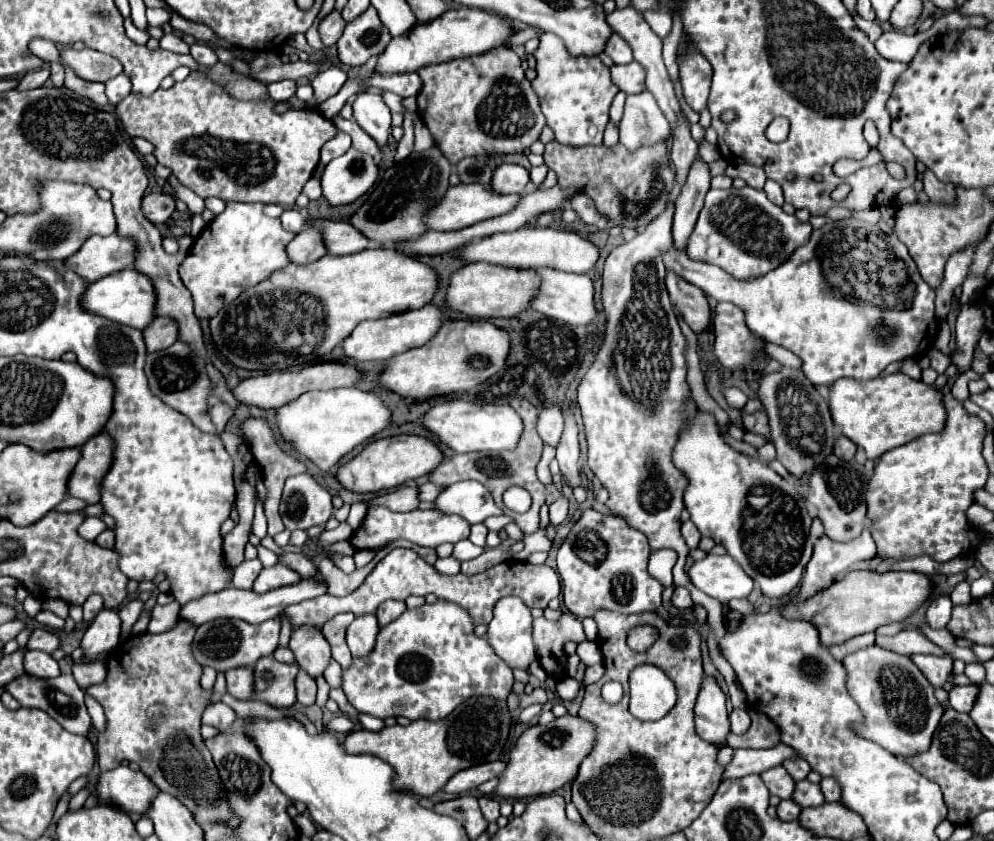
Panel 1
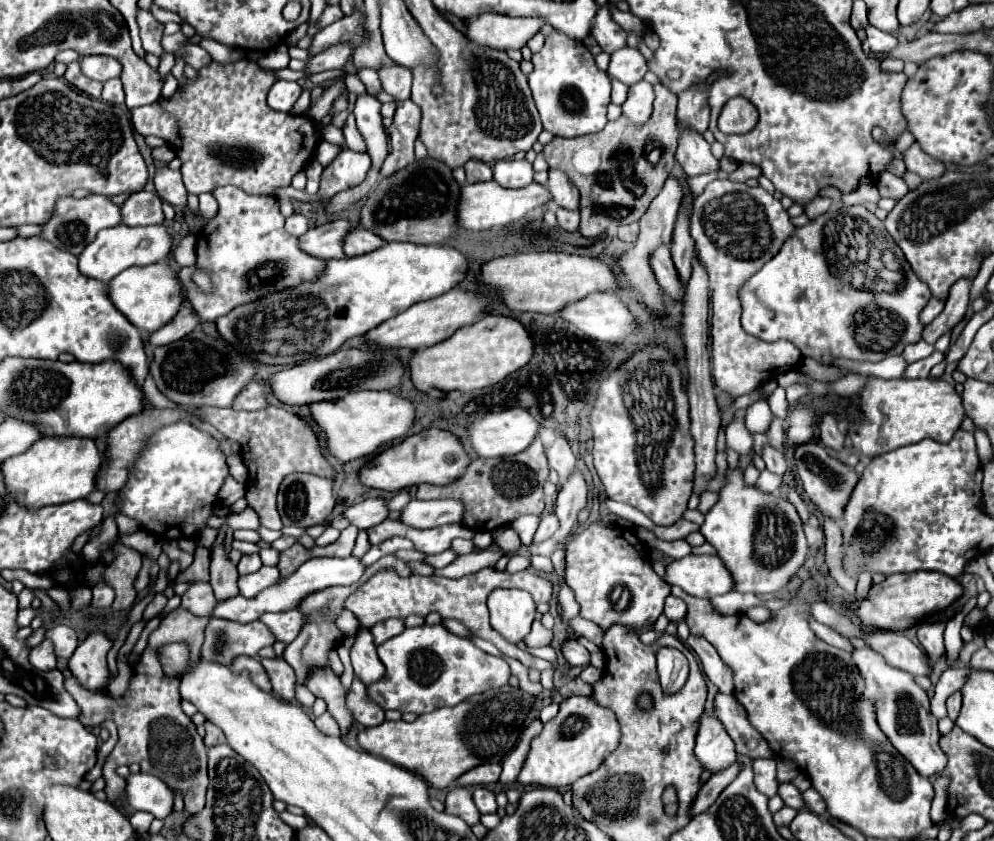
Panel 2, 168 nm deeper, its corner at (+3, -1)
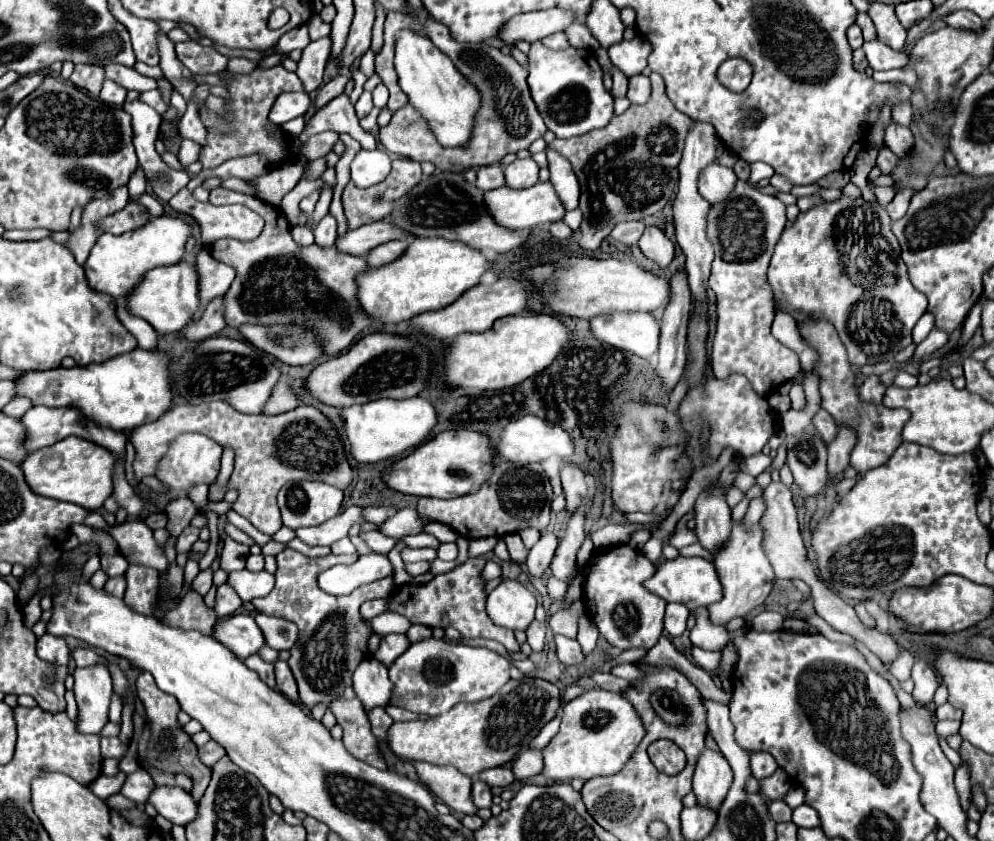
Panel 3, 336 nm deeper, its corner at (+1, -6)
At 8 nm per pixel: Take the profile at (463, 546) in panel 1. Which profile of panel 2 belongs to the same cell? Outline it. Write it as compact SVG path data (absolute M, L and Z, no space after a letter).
M445 550L445 552L441 552L441 554L431 554L431 556L427 556L425 558L425 562L427 564L431 564L433 568L445 568L445 566L449 566L455 558L457 558L459 554L455 552L455 550Z

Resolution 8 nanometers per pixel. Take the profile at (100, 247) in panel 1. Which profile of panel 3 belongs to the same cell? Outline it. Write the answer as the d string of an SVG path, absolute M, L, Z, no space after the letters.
M171 215L153 217L143 227L139 227L135 231L127 231L123 235L105 233L97 239L97 243L91 249L91 255L85 263L87 281L95 291L125 299L143 281L143 275L149 269L179 263L185 253L185 245L187 245L189 237L191 237L191 225L187 221L183 221L179 217L171 217Z

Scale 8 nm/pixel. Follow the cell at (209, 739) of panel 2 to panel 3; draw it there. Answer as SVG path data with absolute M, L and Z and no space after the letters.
M209 741L209 743L205 743L205 745L199 749L199 759L201 759L207 767L213 767L213 763L219 761L221 757L225 757L225 749L223 749L219 743L215 743L215 741Z

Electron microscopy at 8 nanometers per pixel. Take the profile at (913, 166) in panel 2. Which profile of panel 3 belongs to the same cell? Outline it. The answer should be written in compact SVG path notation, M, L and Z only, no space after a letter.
M893 121L885 127L885 137L883 137L885 145L895 153L895 155L905 155L911 151L913 147L913 135L909 131L909 127L903 125L895 125Z

